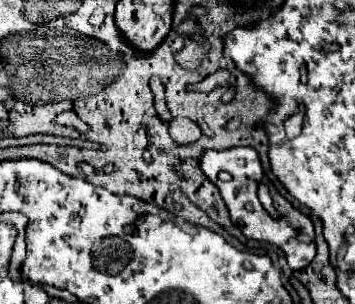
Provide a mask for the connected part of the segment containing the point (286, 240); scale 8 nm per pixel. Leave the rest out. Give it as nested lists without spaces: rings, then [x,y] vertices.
[[[232,147],[232,149],[224,149],[224,151],[214,151],[214,149],[208,149],[202,153],[200,157],[200,169],[204,171],[206,177],[210,177],[214,183],[218,181],[216,179],[216,173],[220,169],[232,173],[232,181],[230,181],[230,195],[228,195],[228,211],[230,211],[230,219],[240,227],[240,231],[248,237],[248,239],[258,239],[258,241],[266,241],[266,243],[272,243],[276,247],[280,247],[286,257],[288,257],[288,265],[290,269],[304,269],[316,255],[316,243],[314,243],[314,227],[312,227],[312,221],[304,215],[298,215],[296,213],[292,215],[292,207],[288,207],[288,201],[284,201],[280,195],[274,197],[274,205],[280,213],[280,217],[272,217],[264,205],[260,203],[258,199],[258,183],[262,181],[264,177],[264,171],[262,171],[262,165],[260,165],[260,159],[258,159],[258,153],[250,147]]]

